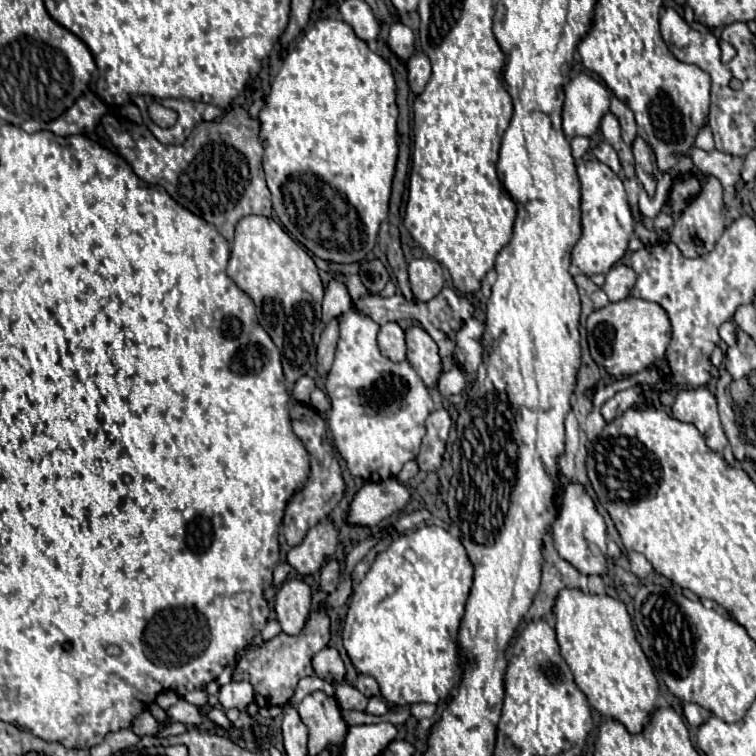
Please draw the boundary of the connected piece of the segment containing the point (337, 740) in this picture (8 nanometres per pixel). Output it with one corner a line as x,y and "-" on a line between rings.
313,692
303,698
297,712
309,730
309,746
331,746
341,750
349,726
333,696

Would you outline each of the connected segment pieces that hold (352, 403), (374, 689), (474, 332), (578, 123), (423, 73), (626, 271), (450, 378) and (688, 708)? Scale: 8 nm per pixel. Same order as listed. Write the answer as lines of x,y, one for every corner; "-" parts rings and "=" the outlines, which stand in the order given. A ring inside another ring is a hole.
355,308
341,314
339,318
341,338
335,352
335,362
329,370
325,392
329,396
331,408
327,416
328,429
336,451
347,462
347,470
353,476
363,480
373,480
373,472
387,472
391,478
401,472
401,466
409,460
415,460
419,454
421,440
425,436
425,418
433,400
427,392
427,386
421,382
419,374
405,362
391,362
377,348
377,330
379,326
365,314
359,314
=
359,674
357,678
357,690
361,690
365,696
377,696
379,694
379,686
377,686
377,680
371,678
371,676
365,676
365,674
=
471,318
469,322
465,322
465,326
457,332
455,354
465,372
475,374
483,360
483,344
481,344
483,332
485,332
485,324
477,318
=
579,74
565,86
563,132
567,140
575,136
593,136
607,112
609,92
601,82
587,74
=
415,54
409,60
409,88
413,94
421,94
431,78
431,64
425,54
=
619,262
607,272
603,290
605,290
605,294
609,296
611,302
619,302
619,300
623,300
631,294
635,280
637,280
637,276
633,274
633,268
=
453,368
453,370
445,372
445,374
441,374
439,376
439,382
437,382
437,388
439,388
439,394
443,398
453,396
453,394
459,394
465,388
463,370
461,368
=
685,702
683,704
683,714
685,714
685,718
691,726
699,726
703,720
707,720
711,716
709,710
705,710
703,706
699,706
695,702

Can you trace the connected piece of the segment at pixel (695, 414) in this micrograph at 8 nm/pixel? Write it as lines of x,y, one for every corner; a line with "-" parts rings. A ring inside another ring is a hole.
705,386
679,390
671,412
679,422
693,424
713,452
723,452
727,446
727,436
717,414
715,396

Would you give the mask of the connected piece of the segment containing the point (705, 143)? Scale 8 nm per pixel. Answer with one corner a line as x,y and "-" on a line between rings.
703,128
695,140
695,146
701,148
701,150
707,150
707,152
713,152
715,146
713,146
713,136
711,136
711,130
709,128

